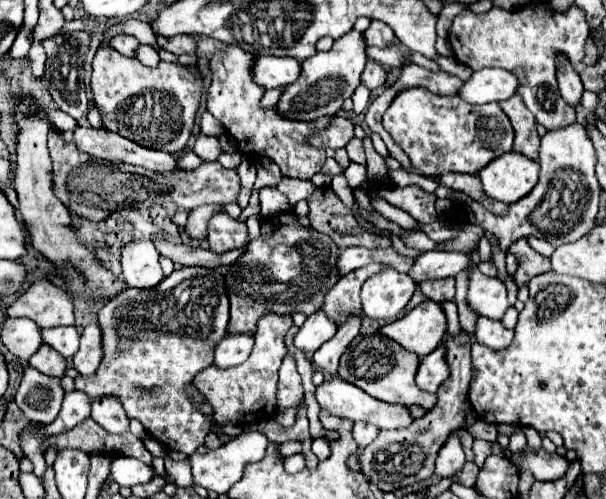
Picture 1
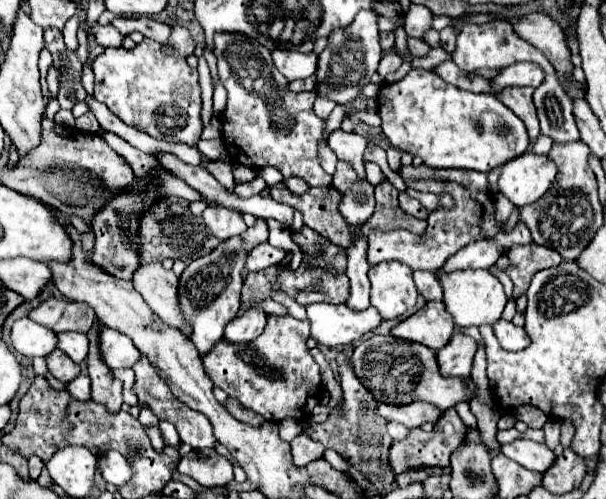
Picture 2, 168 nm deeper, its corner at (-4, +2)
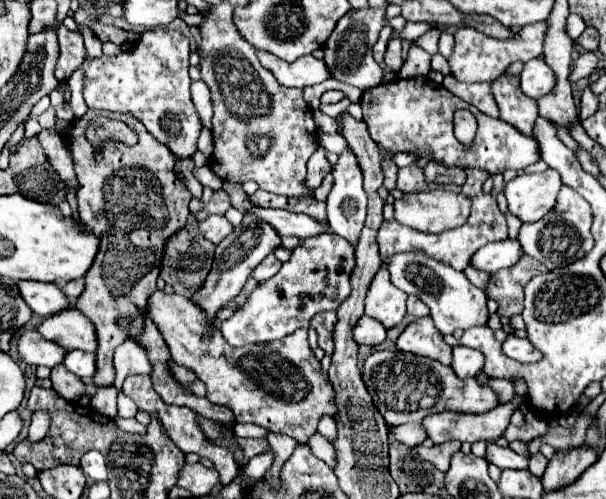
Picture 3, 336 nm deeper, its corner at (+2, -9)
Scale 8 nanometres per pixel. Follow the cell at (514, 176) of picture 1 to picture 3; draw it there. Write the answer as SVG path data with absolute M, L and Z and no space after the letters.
M546 169L544 173L518 175L506 185L508 209L524 223L534 223L552 211L560 187L560 175L552 169Z

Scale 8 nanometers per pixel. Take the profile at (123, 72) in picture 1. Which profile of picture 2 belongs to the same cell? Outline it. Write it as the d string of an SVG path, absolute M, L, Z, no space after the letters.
M172 26L174 56L164 56L160 44L144 38L134 52L126 48L106 48L94 64L94 98L104 102L124 124L134 126L156 140L172 144L196 146L202 134L200 122L200 84L198 72L190 68L186 56L193 54L196 44L186 28Z

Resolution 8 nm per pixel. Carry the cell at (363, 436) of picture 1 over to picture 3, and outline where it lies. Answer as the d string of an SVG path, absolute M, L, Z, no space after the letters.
M400 425L400 427L394 427L392 429L392 435L396 437L396 441L408 445L408 447L414 447L414 445L420 445L428 435L424 433L422 425Z

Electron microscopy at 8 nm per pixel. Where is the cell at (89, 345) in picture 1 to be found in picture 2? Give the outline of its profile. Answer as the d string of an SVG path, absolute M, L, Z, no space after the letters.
M100 324L98 334L98 350L108 368L130 368L140 358L138 348L126 334L106 328L104 324Z

